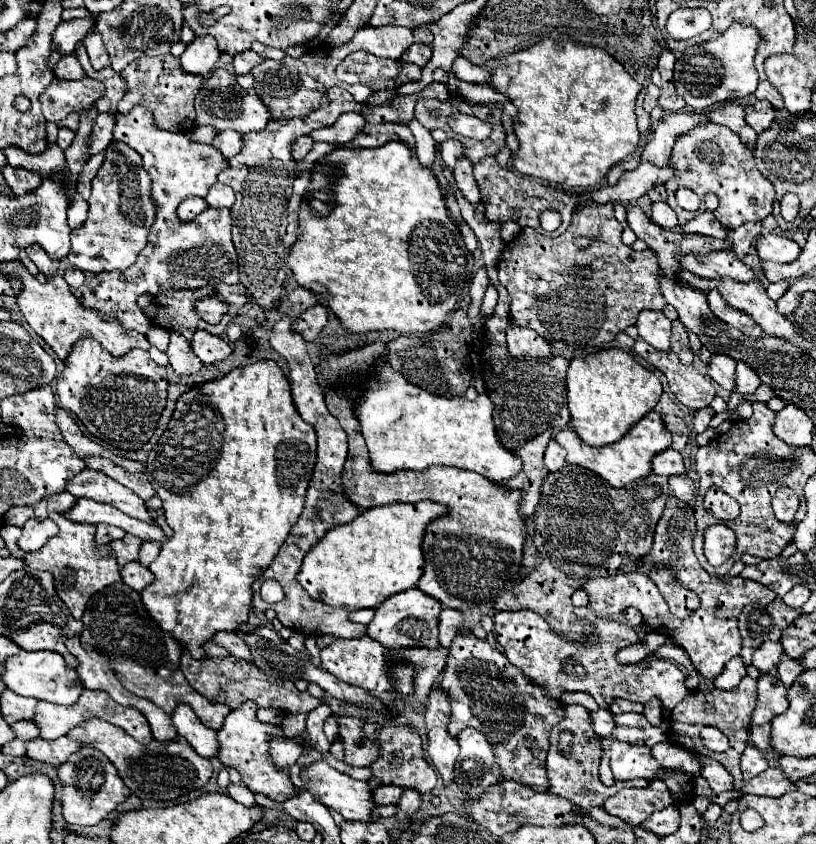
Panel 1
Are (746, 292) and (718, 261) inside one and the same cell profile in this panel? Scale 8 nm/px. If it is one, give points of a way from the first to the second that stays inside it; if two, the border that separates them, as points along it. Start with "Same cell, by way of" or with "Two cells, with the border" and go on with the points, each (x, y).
Two cells, with the border (683, 270), (688, 270), (690, 273), (704, 279), (722, 280), (728, 278), (740, 283), (759, 281)

